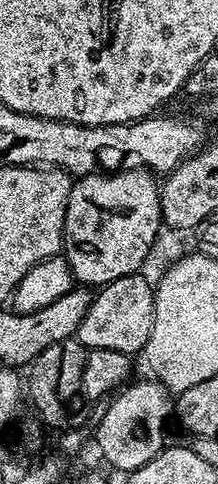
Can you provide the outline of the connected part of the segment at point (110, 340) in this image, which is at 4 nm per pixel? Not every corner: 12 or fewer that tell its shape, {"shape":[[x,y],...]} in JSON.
{"shape":[[144,273],[93,294],[74,338],[143,352],[155,290]]}

